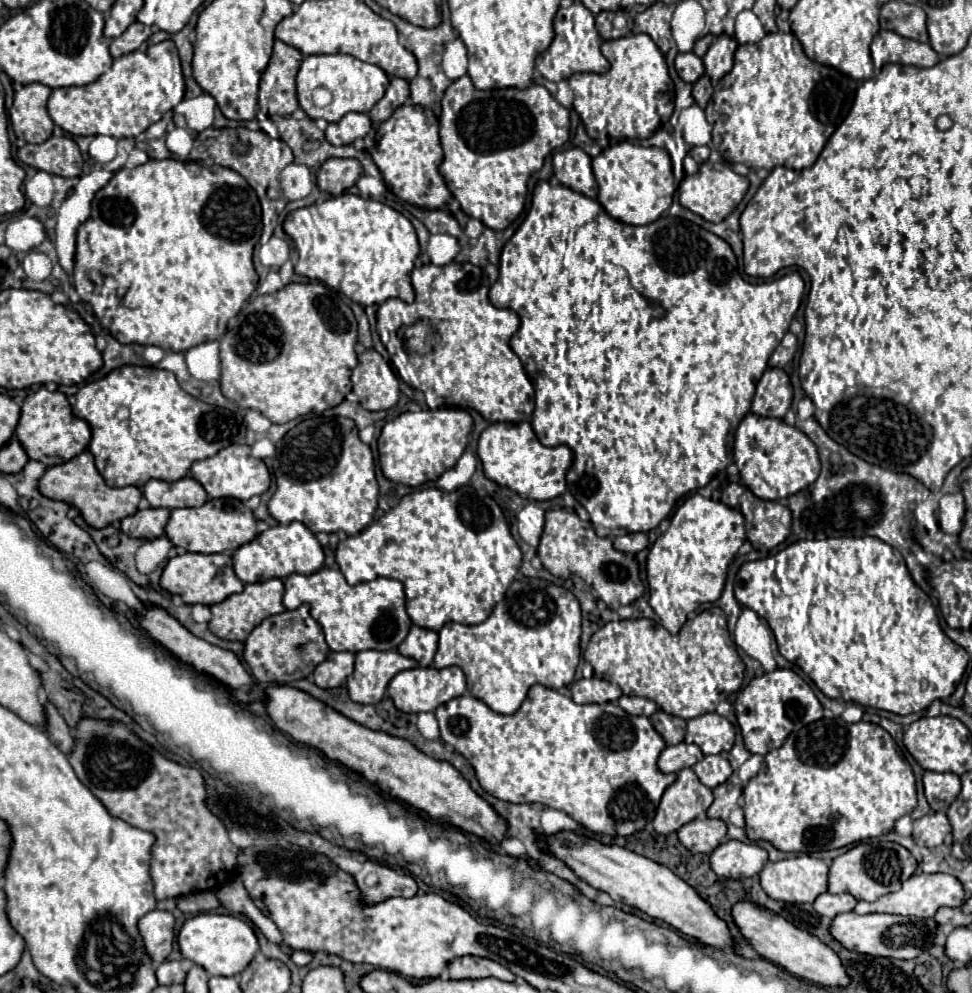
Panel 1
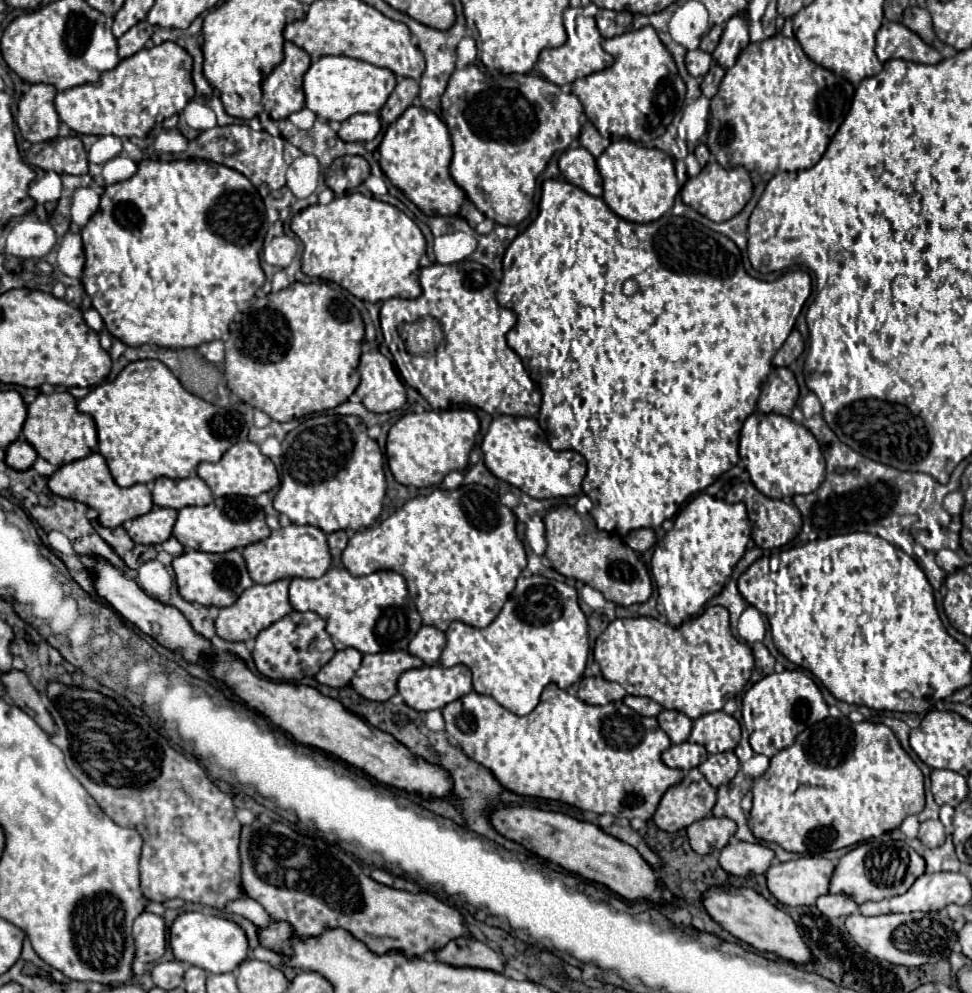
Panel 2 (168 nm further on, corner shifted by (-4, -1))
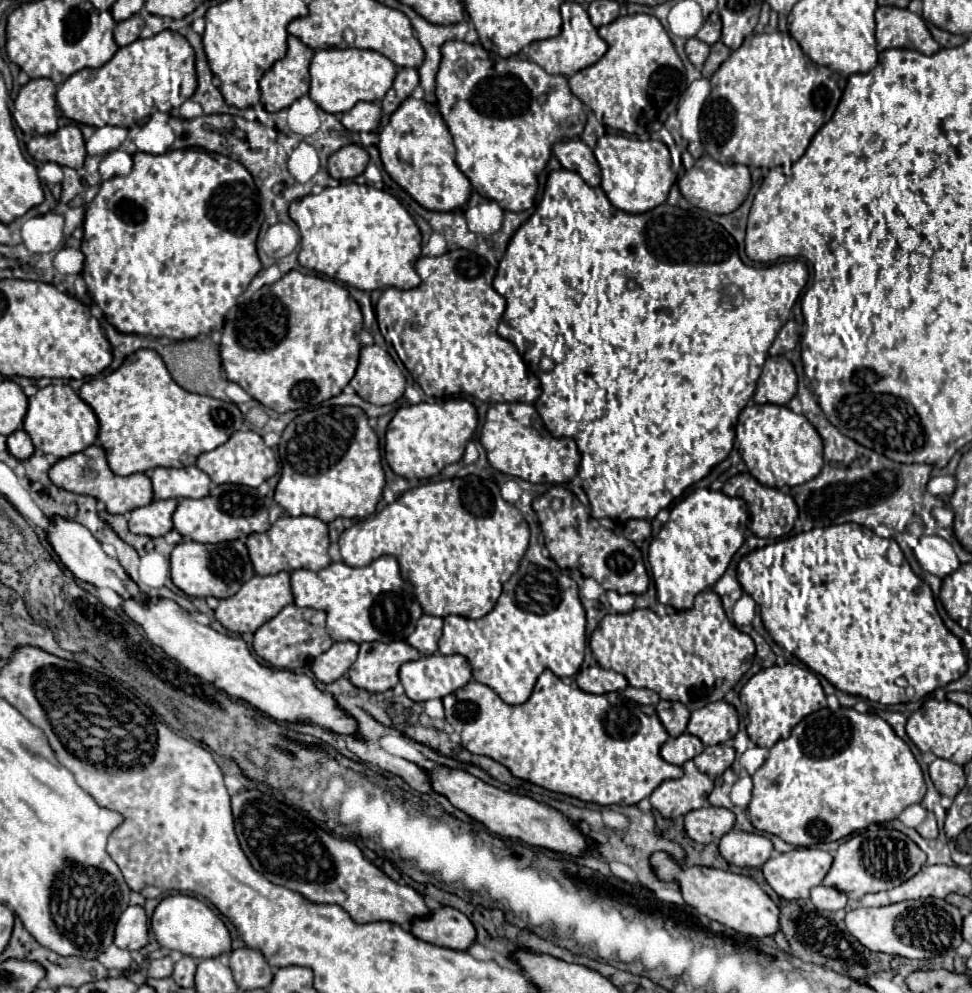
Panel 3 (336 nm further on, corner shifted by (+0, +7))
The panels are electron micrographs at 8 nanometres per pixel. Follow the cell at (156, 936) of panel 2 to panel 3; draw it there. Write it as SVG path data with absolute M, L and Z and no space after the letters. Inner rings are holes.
M129 905L117 919L113 943L119 949L137 951L143 945L147 945L147 939L149 939L149 929L147 929L147 915L143 907Z

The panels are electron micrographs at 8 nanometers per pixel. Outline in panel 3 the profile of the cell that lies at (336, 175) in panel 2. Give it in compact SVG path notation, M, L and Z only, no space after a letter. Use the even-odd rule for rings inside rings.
M345 145L329 157L329 175L333 179L353 179L365 171L369 155L361 145Z

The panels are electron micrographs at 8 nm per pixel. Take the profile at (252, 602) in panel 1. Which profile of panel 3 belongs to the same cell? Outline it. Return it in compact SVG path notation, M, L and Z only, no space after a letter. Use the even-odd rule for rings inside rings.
M281 571L277 575L255 575L251 581L247 581L233 597L221 599L219 607L215 609L217 621L227 627L233 633L245 633L245 631L257 631L265 621L275 617L283 607L293 603L291 585L289 585L289 573Z

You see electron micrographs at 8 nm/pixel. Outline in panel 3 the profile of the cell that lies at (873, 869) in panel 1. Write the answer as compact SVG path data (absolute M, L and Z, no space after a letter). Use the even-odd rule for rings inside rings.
M871 825L839 845L823 885L845 891L849 899L861 899L867 893L887 891L905 883L921 871L925 861L927 855L907 835L887 825Z

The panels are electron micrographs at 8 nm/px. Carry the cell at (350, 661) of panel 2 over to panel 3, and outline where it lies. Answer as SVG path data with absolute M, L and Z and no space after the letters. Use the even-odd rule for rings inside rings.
M333 643L331 649L321 653L313 661L313 673L321 683L333 683L347 673L347 669L357 659L359 645L357 643Z

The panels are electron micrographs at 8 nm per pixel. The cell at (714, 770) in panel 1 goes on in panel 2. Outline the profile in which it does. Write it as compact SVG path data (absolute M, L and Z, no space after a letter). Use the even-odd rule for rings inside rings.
M727 751L727 753L719 753L719 755L709 755L707 761L703 761L697 769L717 789L735 777L735 773L739 769L739 761L733 751Z

